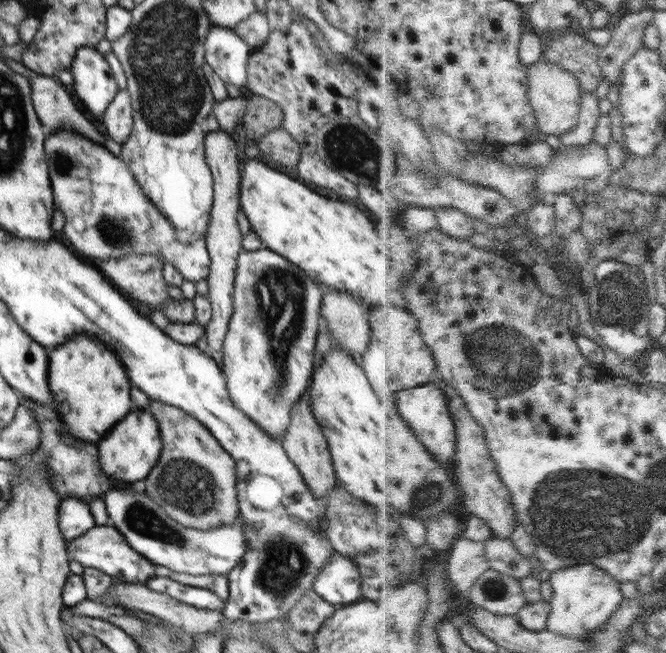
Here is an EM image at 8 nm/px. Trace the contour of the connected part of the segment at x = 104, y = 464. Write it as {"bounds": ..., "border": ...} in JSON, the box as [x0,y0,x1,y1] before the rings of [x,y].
{"bounds":[96,408,163,484],"border":[[[134,408],[96,445],[98,462],[103,473],[116,480],[122,480],[124,484],[144,480],[159,461],[163,447],[158,423],[148,408]]]}

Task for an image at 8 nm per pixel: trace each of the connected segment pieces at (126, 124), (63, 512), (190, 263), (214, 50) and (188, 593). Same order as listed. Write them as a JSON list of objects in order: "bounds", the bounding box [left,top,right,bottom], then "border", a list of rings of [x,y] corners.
[{"bounds":[102,89,133,145],"border":[[[127,89],[119,90],[102,118],[110,140],[122,145],[129,139],[133,129],[132,111],[130,93]]]},{"bounds":[59,498,93,544],"border":[[[64,498],[59,506],[59,529],[67,544],[84,535],[93,526],[89,504],[78,498]]]},{"bounds":[44,131,210,283],"border":[[[54,131],[54,134],[44,144],[46,156],[48,156],[48,168],[52,190],[54,190],[55,209],[64,214],[66,224],[64,236],[74,246],[78,256],[87,262],[96,265],[96,262],[104,262],[110,258],[118,260],[126,256],[132,256],[137,252],[140,256],[160,256],[162,264],[172,264],[183,276],[184,280],[196,283],[199,280],[207,279],[210,271],[210,258],[204,236],[197,236],[191,242],[180,242],[176,238],[176,228],[172,223],[162,216],[150,199],[144,194],[136,179],[132,176],[130,169],[122,159],[116,157],[104,145],[98,146],[91,139],[72,132]]]},{"bounds":[205,26,250,87],"border":[[[211,26],[205,40],[205,63],[226,84],[240,87],[247,84],[250,51],[233,29]]]},{"bounds":[145,576,225,611],"border":[[[155,576],[145,585],[154,592],[162,592],[194,608],[221,611],[225,607],[225,602],[211,590],[180,584],[170,577]]]}]

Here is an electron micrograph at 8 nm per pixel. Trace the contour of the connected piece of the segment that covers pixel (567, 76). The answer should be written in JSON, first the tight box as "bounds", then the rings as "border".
{"bounds":[528,56,584,137],"border":[[[543,56],[537,63],[529,65],[528,78],[531,82],[531,99],[539,120],[539,131],[546,135],[563,137],[577,129],[581,119],[584,90],[580,79],[561,64]]]}

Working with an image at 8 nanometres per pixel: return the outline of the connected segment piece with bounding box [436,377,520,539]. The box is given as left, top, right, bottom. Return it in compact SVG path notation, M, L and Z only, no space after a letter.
M440 377L436 379L438 383L441 383L441 387L450 399L452 415L456 421L459 436L459 447L454 458L454 470L461 490L463 490L460 503L472 515L478 515L487 520L496 537L510 538L516 532L516 527L520 525L518 511L513 501L511 488L503 481L497 462L491 455L486 429L479 420L476 420L472 410L468 407L468 402L460 395L460 391Z

